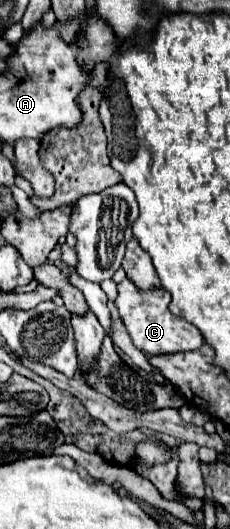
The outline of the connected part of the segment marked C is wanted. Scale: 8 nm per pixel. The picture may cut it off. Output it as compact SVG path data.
M124 278L118 284L118 298L116 298L116 308L120 312L120 320L126 326L126 332L130 334L134 346L144 352L146 356L160 356L160 354L178 354L178 352L188 352L188 350L198 350L204 340L202 334L186 320L174 316L168 310L170 304L170 294L158 286L150 290L140 290L130 278Z

